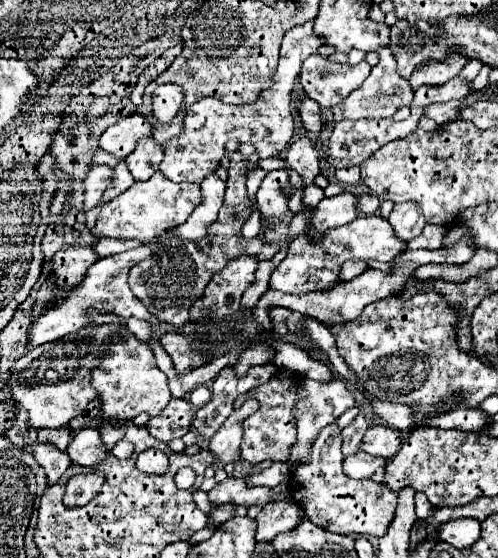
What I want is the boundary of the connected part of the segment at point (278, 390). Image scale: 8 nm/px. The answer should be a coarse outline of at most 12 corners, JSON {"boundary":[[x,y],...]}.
{"boundary":[[279,371],[235,399],[259,401],[243,421],[241,459],[287,461],[301,375]]}

